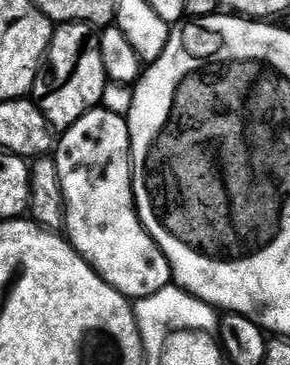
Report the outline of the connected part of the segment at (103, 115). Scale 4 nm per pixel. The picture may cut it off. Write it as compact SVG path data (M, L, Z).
M102 105L95 107L92 111L87 111L84 117L80 117L76 121L76 125L72 125L67 131L61 132L52 158L56 161L56 169L60 169L60 185L64 189L64 201L66 202L64 235L70 246L78 252L78 256L81 257L105 283L112 285L112 289L116 289L120 294L126 296L126 298L131 301L137 301L144 297L152 297L152 293L160 293L160 289L171 286L172 276L168 257L164 257L160 245L156 245L156 241L150 236L148 229L140 221L138 210L134 204L134 162L130 160L130 125L127 116L117 115L116 113L107 111Z

